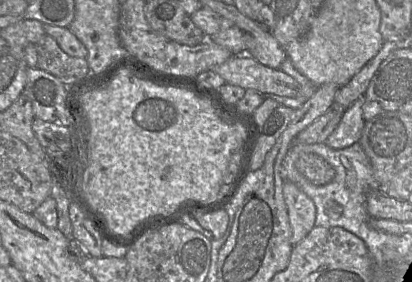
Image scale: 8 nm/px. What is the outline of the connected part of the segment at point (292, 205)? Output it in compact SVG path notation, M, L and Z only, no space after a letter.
M290 181L284 182L283 196L292 230L291 243L295 246L315 226L316 207L313 200Z

